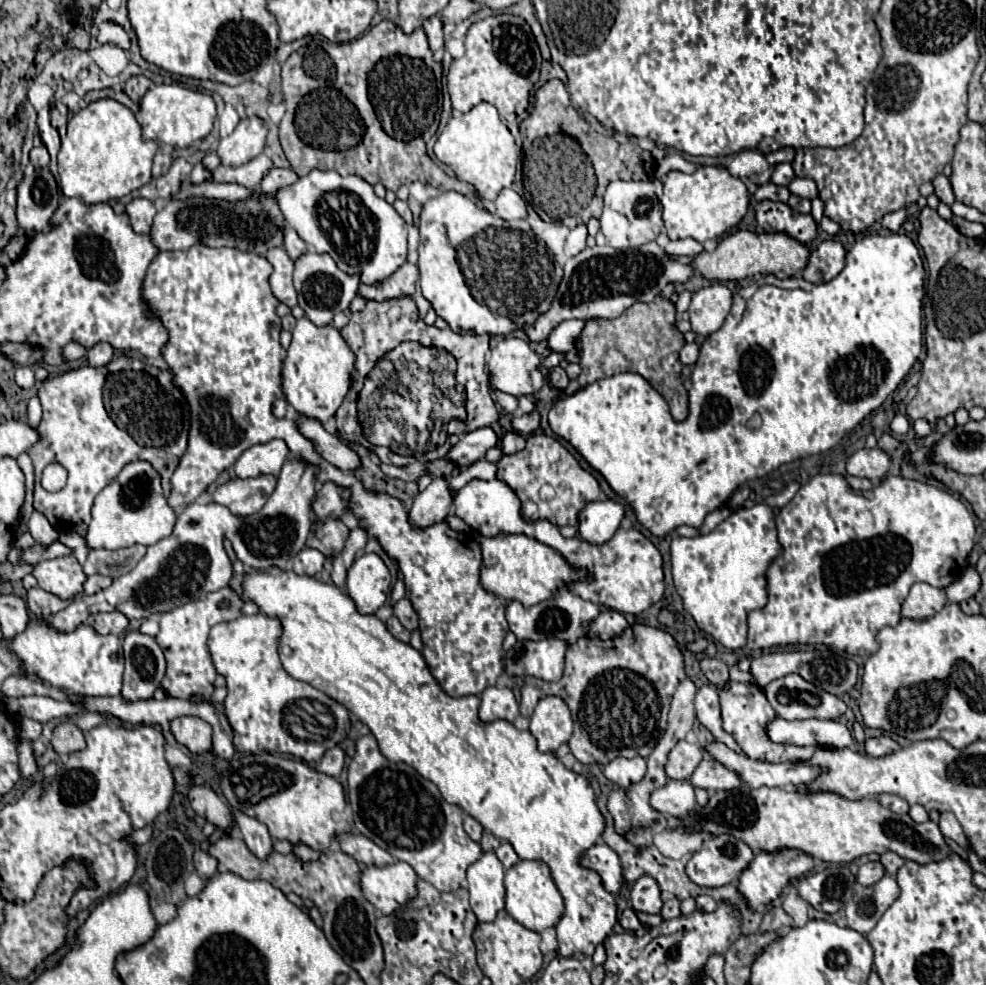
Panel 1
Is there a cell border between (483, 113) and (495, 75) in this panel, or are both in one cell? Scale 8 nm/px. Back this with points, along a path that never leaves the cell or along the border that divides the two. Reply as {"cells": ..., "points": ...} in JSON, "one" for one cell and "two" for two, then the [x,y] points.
{"cells":"two","points":[[456,113],[469,112],[474,106],[482,102],[493,104],[498,109],[501,120],[514,136],[518,148],[522,149]]}

